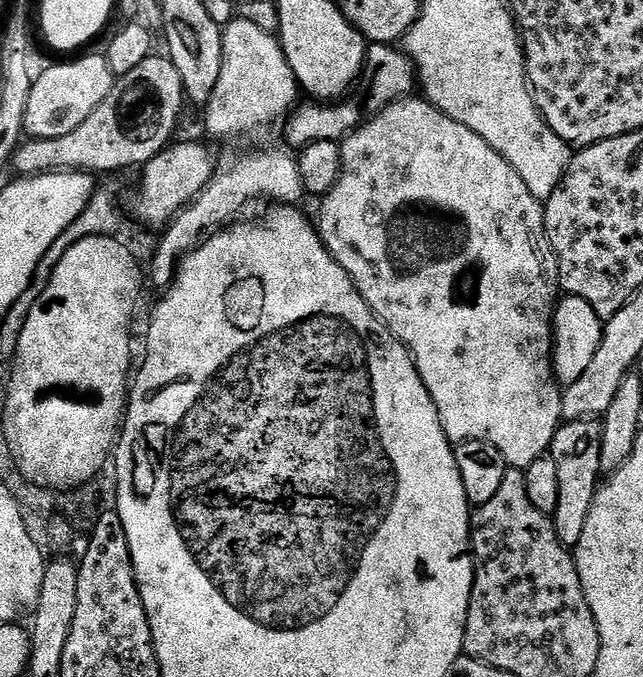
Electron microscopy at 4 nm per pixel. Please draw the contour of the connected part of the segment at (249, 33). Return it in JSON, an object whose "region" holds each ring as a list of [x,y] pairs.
{"region":[[[235,18],[222,28],[222,74],[218,74],[214,94],[203,109],[204,128],[214,139],[248,140],[274,127],[297,107],[299,96],[302,89],[273,33],[243,18]]]}

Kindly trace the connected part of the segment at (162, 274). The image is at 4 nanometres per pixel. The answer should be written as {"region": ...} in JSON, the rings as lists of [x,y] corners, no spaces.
{"region":[[[281,146],[281,148],[228,148],[224,152],[224,157],[221,155],[218,160],[218,167],[213,174],[213,176],[210,178],[210,182],[206,187],[203,188],[203,190],[200,191],[199,194],[196,195],[195,200],[192,201],[191,204],[188,204],[184,209],[181,210],[181,212],[178,213],[176,217],[172,219],[172,223],[168,225],[167,228],[163,229],[162,235],[164,236],[160,240],[160,245],[156,248],[156,257],[152,260],[152,280],[154,283],[157,284],[158,287],[160,287],[160,290],[167,289],[168,285],[172,282],[172,277],[178,267],[178,262],[183,260],[185,256],[188,255],[189,252],[192,251],[194,248],[199,248],[202,241],[221,231],[225,226],[233,223],[237,219],[236,216],[239,214],[240,211],[243,210],[244,207],[247,206],[247,204],[252,204],[255,202],[255,200],[272,200],[268,202],[275,202],[277,205],[280,206],[296,206],[299,205],[301,202],[300,199],[305,199],[306,193],[304,191],[304,183],[302,182],[302,174],[298,170],[298,166],[296,165],[297,157],[293,155],[291,151],[287,147]]]}

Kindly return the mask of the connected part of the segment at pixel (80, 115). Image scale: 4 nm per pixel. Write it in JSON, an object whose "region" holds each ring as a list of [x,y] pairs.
{"region":[[[84,56],[81,60],[72,60],[69,64],[56,64],[44,73],[37,75],[32,82],[29,101],[26,102],[24,130],[31,139],[62,138],[70,130],[78,130],[90,114],[110,94],[114,77],[107,59],[100,56]]]}

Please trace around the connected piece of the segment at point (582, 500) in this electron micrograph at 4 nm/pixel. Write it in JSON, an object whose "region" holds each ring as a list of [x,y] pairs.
{"region":[[[599,419],[570,420],[561,423],[560,429],[554,434],[550,454],[554,458],[554,466],[558,466],[558,510],[552,518],[558,538],[570,550],[575,549],[582,538],[582,530],[586,527],[586,518],[590,514],[590,506],[596,497],[596,490],[602,483],[600,463],[602,462],[602,423]]]}

